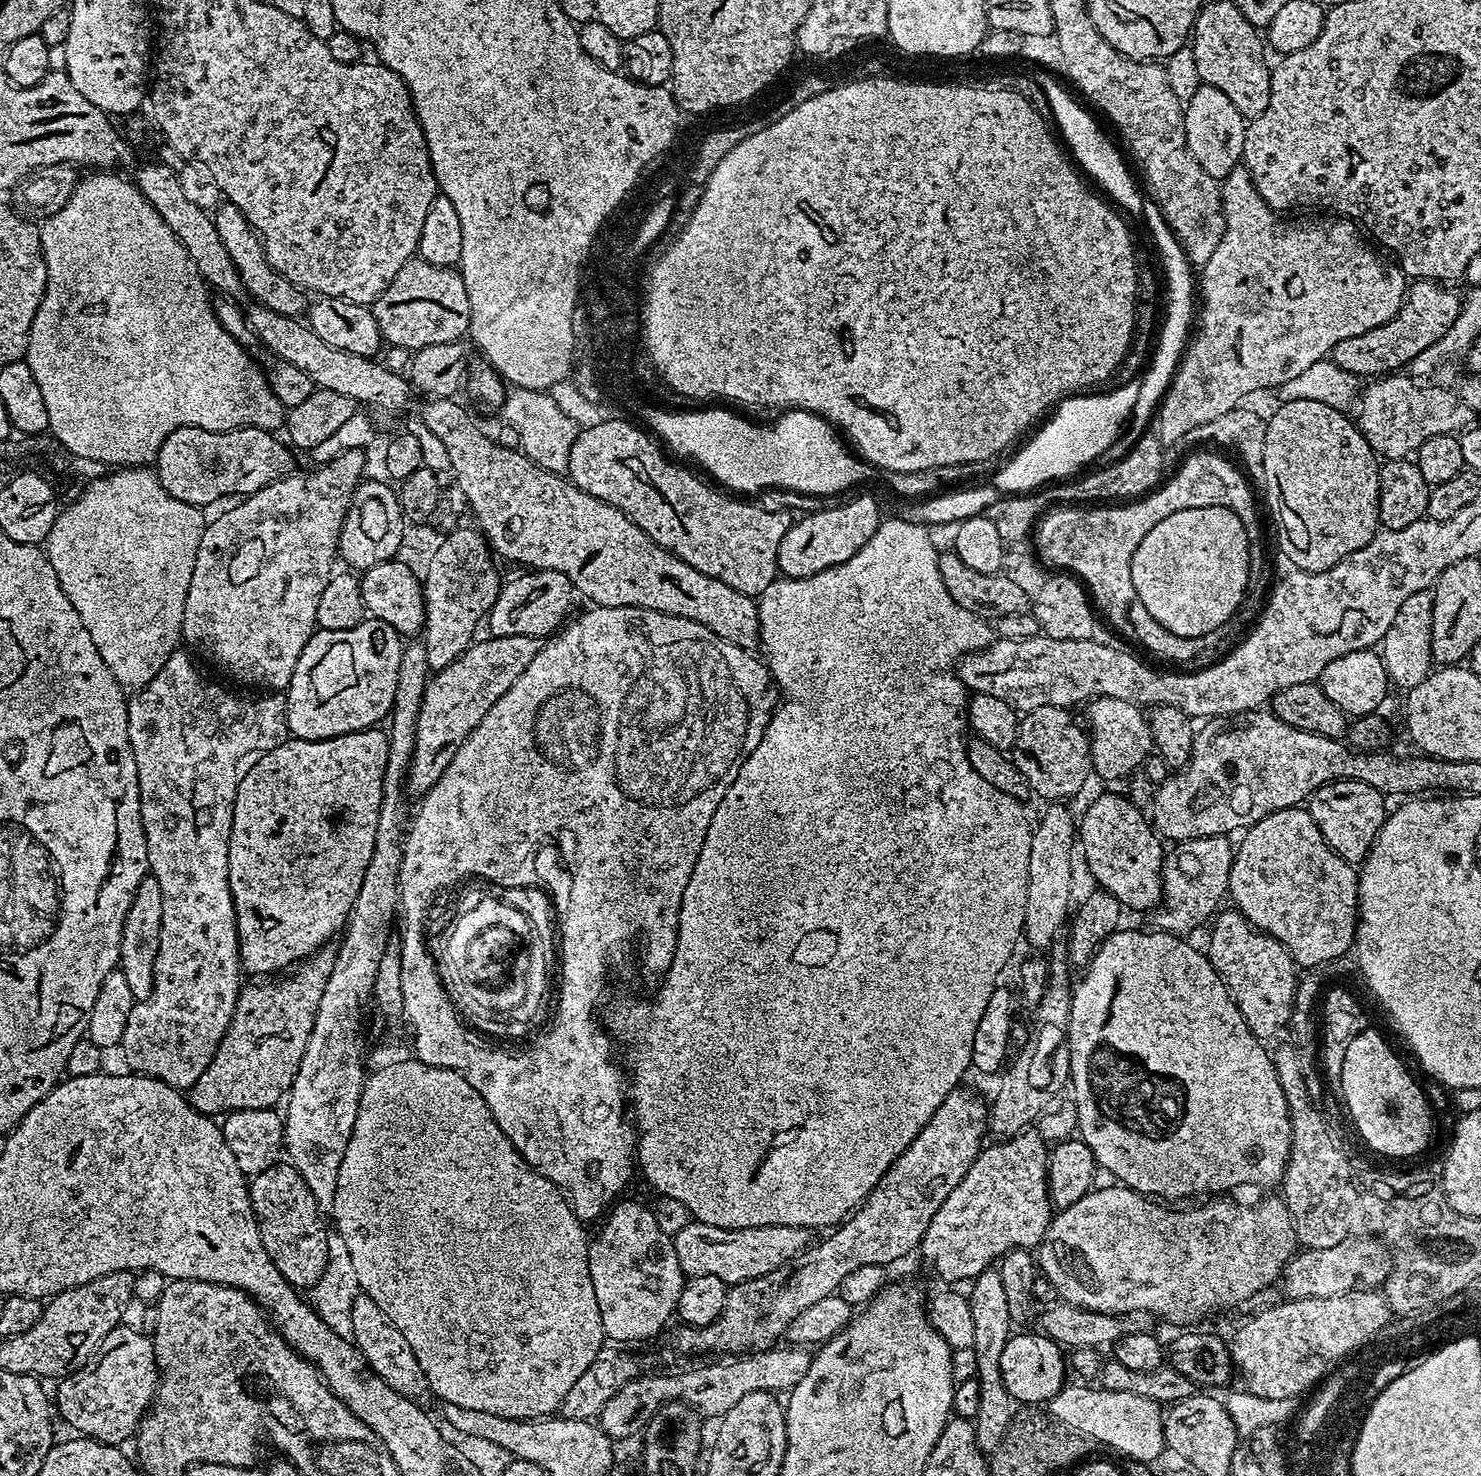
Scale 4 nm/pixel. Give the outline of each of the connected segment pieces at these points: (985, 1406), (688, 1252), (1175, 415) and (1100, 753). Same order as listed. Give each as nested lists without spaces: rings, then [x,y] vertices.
[[[995,1267],[986,1269],[975,1280],[971,1281],[972,1293],[967,1293],[970,1312],[974,1320],[974,1342],[972,1349],[976,1352],[975,1380],[980,1384],[978,1390],[978,1414],[974,1417],[976,1441],[981,1452],[991,1454],[1002,1442],[1018,1405],[1006,1390],[1002,1382],[1002,1350],[1014,1325],[1010,1310],[1006,1307],[1006,1293],[1002,1290],[1002,1278]]]
[[[691,1222],[672,1236],[672,1245],[685,1277],[710,1274],[731,1286],[750,1278],[762,1278],[762,1274],[770,1274],[770,1270],[778,1270],[778,1266],[788,1264],[805,1252],[813,1240],[813,1233],[802,1226],[753,1224],[743,1228],[723,1228]]]
[[[1243,166],[1230,170],[1230,174],[1223,177],[1220,184],[1220,197],[1224,211],[1222,242],[1218,242],[1214,254],[1210,254],[1210,258],[1199,269],[1198,319],[1195,321],[1194,335],[1191,337],[1187,351],[1172,379],[1171,388],[1165,393],[1164,399],[1160,401],[1158,415],[1154,420],[1155,435],[1159,436],[1160,443],[1165,446],[1178,443],[1187,432],[1188,435],[1195,433],[1198,426],[1206,426],[1206,422],[1214,422],[1214,418],[1222,418],[1222,414],[1238,407],[1244,394],[1264,389],[1279,390],[1286,382],[1290,382],[1290,378],[1298,378],[1298,374],[1302,374],[1302,370],[1310,370],[1310,366],[1314,366],[1314,362],[1325,359],[1331,353],[1332,348],[1338,346],[1338,342],[1342,342],[1342,338],[1350,338],[1353,334],[1366,334],[1366,330],[1374,330],[1374,326],[1382,326],[1386,322],[1390,322],[1395,318],[1396,312],[1401,308],[1407,295],[1408,280],[1404,272],[1395,263],[1388,264],[1384,268],[1383,262],[1368,249],[1369,241],[1361,235],[1355,223],[1344,218],[1284,220],[1288,218],[1271,208],[1262,198],[1262,194],[1258,194],[1247,168]]]
[[[1105,696],[1087,701],[1087,708],[1086,728],[1092,742],[1092,771],[1104,780],[1123,781],[1139,769],[1153,751],[1152,731],[1147,715],[1142,711],[1141,705]]]

